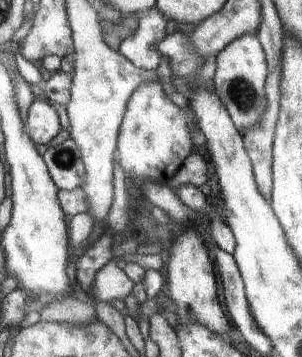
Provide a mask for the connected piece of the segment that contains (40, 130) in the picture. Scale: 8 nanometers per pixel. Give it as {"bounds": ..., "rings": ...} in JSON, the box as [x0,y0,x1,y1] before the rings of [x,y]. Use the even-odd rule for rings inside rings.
{"bounds":[27,100,61,144],"rings":[[[33,100],[27,108],[27,134],[31,135],[34,144],[49,144],[61,130],[57,112],[51,104],[43,100]]]}

